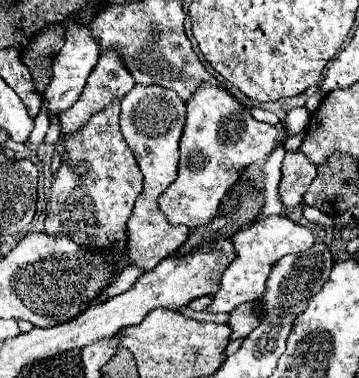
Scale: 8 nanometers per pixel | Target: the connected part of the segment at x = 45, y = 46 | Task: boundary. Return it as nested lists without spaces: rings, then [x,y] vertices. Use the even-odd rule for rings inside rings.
[[[61,23],[47,25],[41,35],[33,37],[29,47],[23,51],[23,61],[31,69],[37,93],[45,91],[45,87],[51,81],[51,63],[57,55],[57,51],[63,47],[65,41],[65,29]]]

